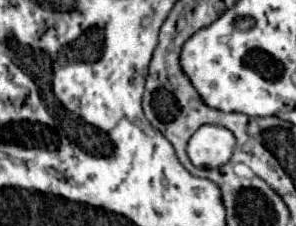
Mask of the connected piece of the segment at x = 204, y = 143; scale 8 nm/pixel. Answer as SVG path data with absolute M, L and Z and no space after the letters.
M203 125L189 139L187 155L197 167L221 167L231 159L235 149L235 135L227 127Z

